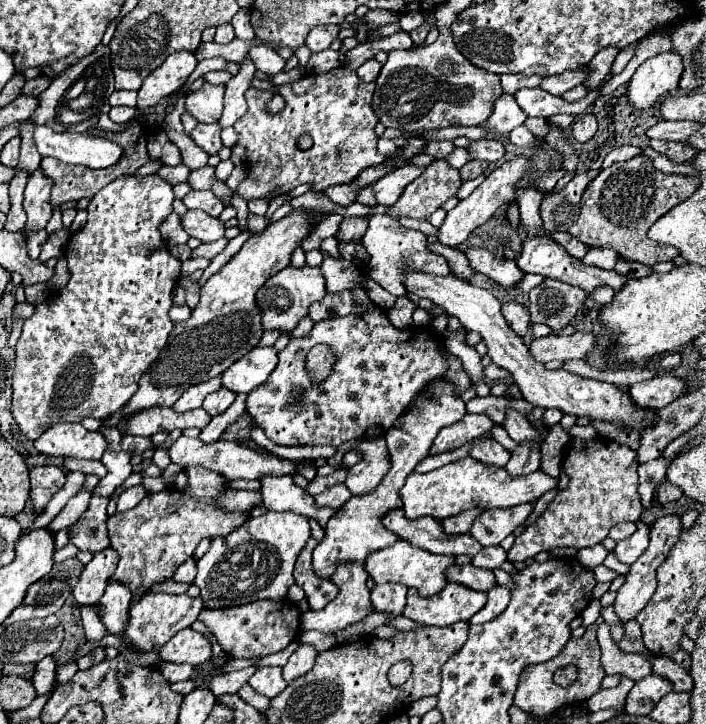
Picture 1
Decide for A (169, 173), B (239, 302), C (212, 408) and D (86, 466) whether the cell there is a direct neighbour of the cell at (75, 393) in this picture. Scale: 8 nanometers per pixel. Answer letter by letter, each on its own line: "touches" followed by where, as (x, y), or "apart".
A: touches (164, 179)
B: touches (150, 365)
C: apart
D: apart

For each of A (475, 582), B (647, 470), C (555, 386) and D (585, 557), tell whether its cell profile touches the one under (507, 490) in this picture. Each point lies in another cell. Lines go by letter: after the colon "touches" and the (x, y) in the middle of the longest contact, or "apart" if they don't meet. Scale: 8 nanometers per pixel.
A: apart
B: apart
C: apart
D: apart

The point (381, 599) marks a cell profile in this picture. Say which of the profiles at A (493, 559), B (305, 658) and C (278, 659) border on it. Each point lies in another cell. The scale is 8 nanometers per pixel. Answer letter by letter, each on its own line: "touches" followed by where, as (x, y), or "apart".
A: apart
B: apart
C: apart

